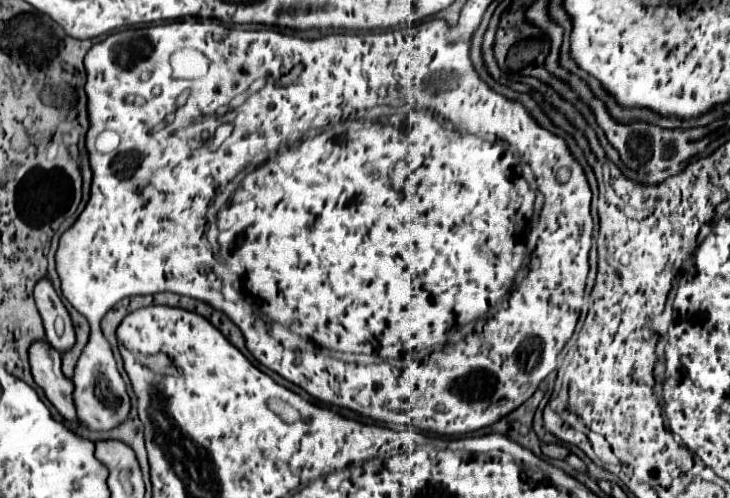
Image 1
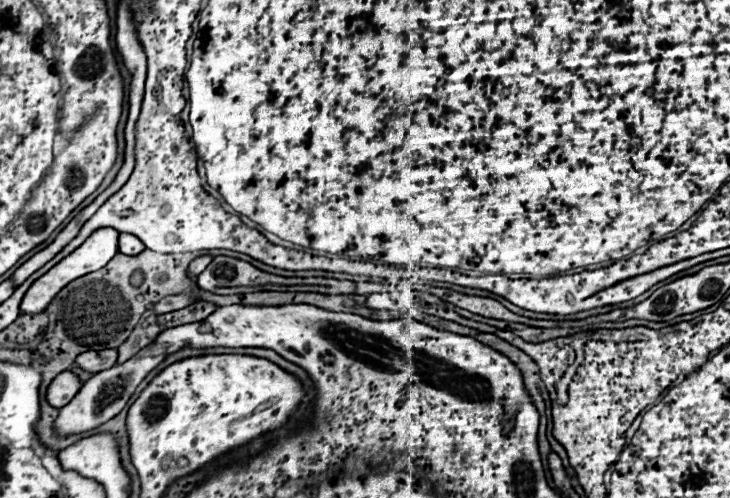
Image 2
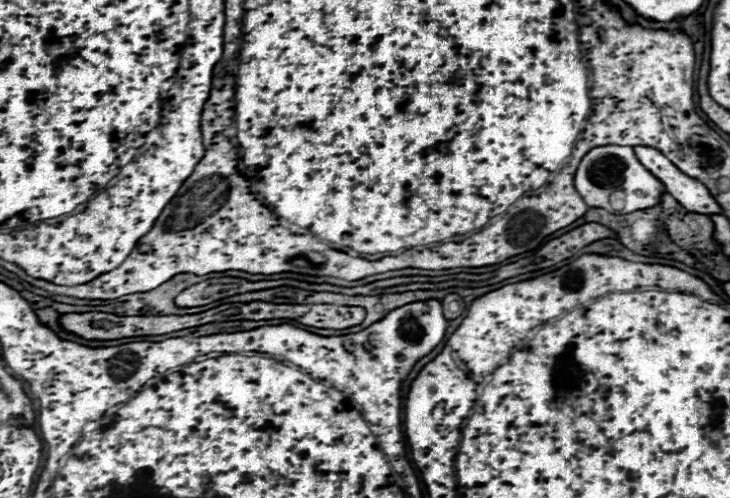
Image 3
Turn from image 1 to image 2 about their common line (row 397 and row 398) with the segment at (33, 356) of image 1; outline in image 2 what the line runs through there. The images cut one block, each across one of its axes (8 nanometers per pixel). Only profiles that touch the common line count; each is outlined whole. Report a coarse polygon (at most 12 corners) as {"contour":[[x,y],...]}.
{"contour":[[72,372],[58,374],[46,390],[54,408],[68,404],[80,390]]}

